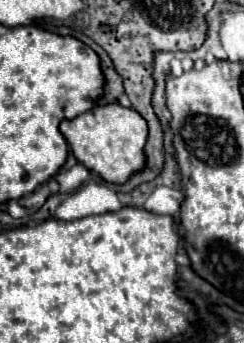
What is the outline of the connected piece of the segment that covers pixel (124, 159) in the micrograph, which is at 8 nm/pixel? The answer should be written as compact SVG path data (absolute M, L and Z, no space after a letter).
M121 104L95 106L71 122L63 120L59 130L69 142L75 158L89 170L95 170L109 184L125 184L133 174L145 168L145 142L149 138L149 128L145 118L133 108L123 108Z

